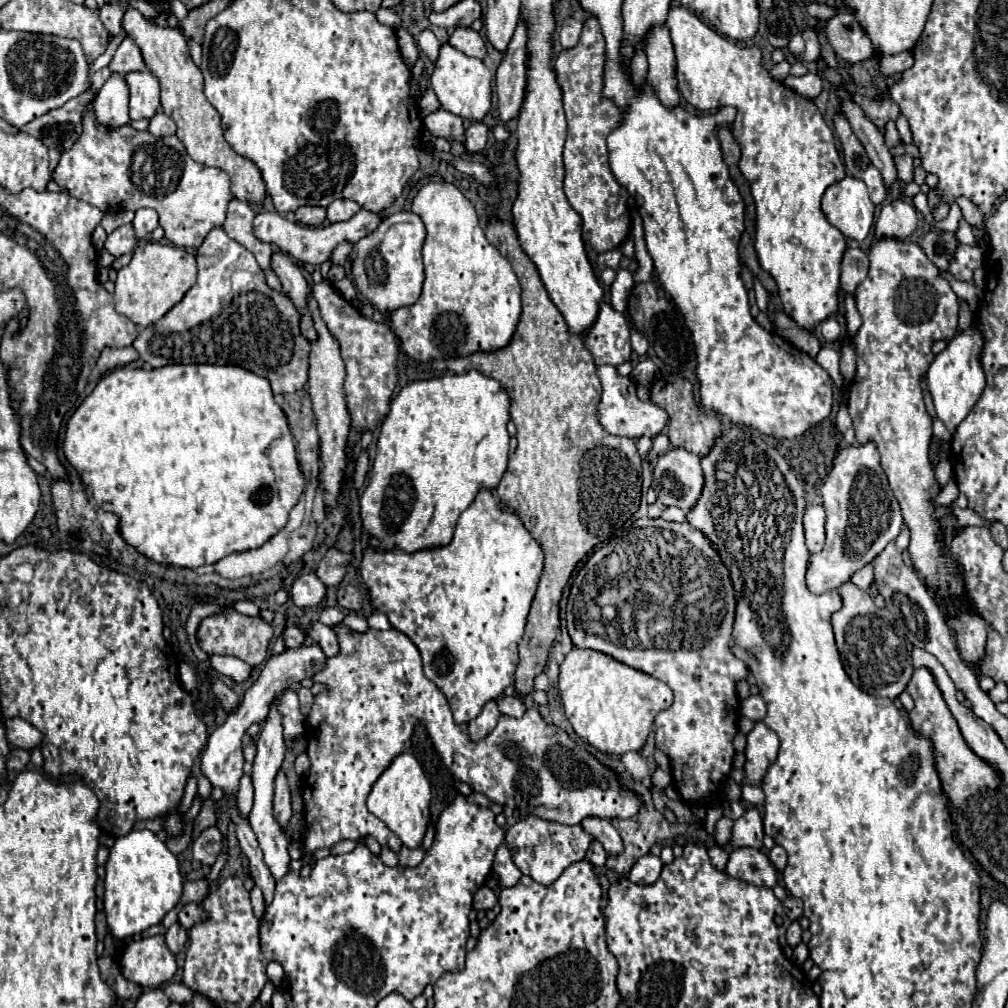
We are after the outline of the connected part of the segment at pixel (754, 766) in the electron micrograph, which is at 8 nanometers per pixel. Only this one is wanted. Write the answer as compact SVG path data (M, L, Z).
M762 721L756 723L756 727L748 733L746 739L748 739L746 765L744 765L746 783L760 785L764 773L778 755L778 739L776 733L770 731Z

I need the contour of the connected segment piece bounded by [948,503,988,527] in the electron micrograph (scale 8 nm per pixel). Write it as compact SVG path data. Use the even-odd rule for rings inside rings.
M952 503L948 509L950 509L950 513L954 513L954 517L958 519L960 527L970 527L970 525L988 525L988 521L982 519L980 515L976 515L976 511L972 511L972 509L960 509L956 503Z

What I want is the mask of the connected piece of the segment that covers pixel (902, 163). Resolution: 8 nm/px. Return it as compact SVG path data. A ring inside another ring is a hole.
M912 155L894 157L894 163L896 163L896 169L898 169L898 181L902 181L902 183L912 183L912 177L914 177Z

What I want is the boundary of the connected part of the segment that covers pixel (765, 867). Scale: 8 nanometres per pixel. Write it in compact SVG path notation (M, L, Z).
M734 849L730 853L726 873L756 887L774 887L778 883L776 869L772 867L770 859L764 855L764 851L756 849Z

